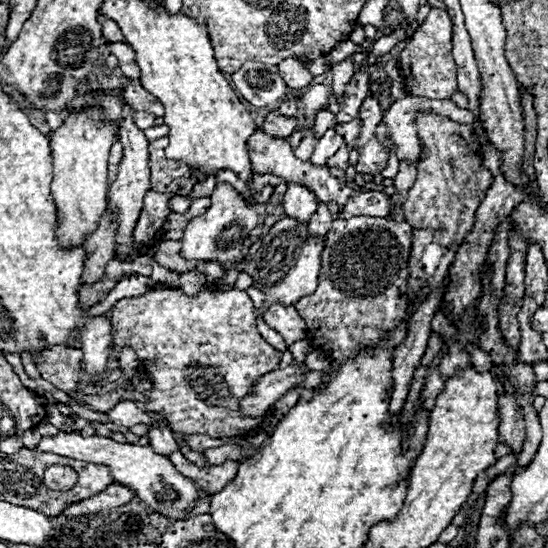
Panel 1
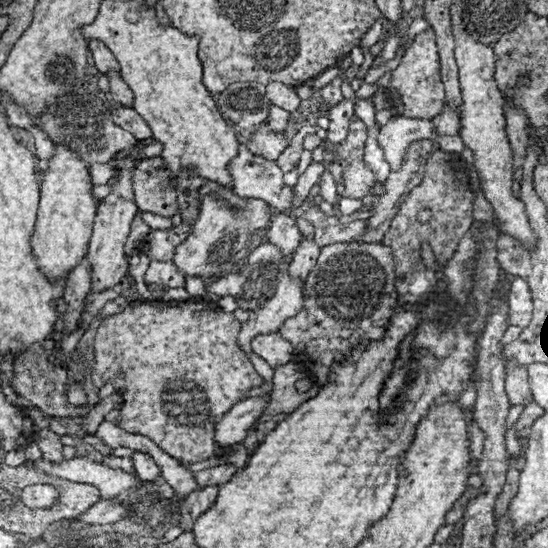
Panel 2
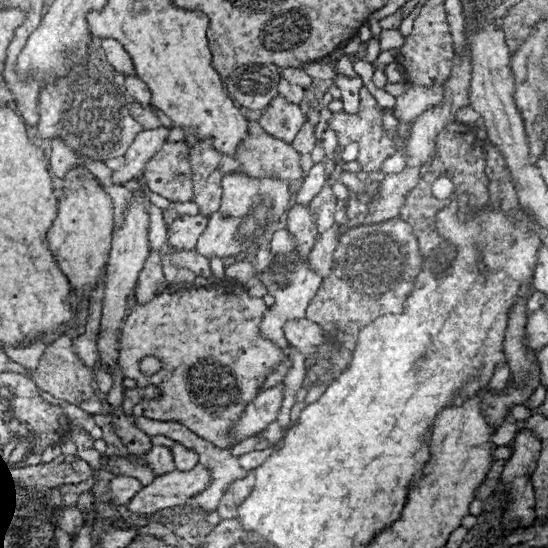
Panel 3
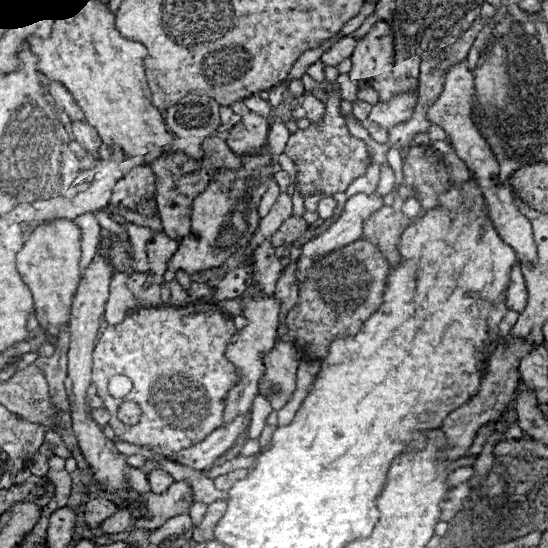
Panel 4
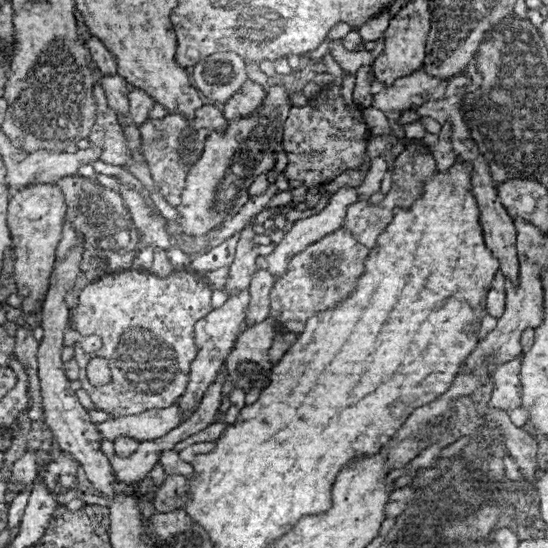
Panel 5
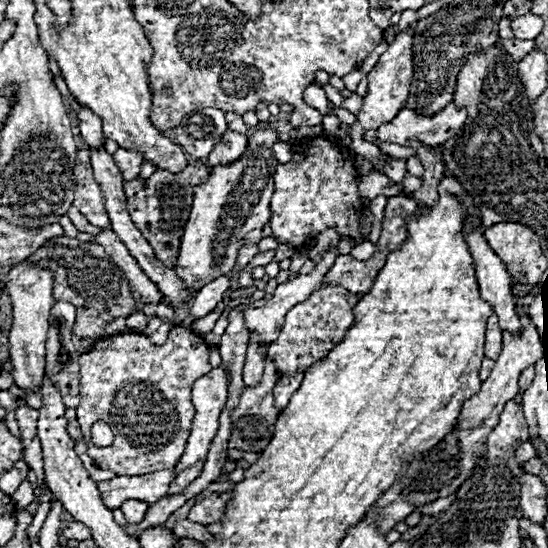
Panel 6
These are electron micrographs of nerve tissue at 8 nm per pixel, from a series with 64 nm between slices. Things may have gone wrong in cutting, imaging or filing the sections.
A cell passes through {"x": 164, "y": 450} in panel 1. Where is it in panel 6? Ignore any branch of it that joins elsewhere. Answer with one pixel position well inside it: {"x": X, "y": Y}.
{"x": 134, "y": 510}

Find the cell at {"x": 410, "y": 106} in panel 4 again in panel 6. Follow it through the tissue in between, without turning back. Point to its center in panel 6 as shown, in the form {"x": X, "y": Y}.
{"x": 408, "y": 125}

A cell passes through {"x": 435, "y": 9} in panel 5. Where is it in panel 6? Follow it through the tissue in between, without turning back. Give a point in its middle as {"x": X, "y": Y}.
{"x": 472, "y": 21}

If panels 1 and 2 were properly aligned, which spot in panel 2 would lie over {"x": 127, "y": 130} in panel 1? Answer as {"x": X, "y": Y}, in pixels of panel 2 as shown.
{"x": 114, "y": 150}

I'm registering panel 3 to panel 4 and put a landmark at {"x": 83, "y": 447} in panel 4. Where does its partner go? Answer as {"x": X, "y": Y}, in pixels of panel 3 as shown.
{"x": 113, "y": 425}

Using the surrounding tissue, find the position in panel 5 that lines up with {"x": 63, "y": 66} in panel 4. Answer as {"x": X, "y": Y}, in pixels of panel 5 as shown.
{"x": 97, "y": 10}

